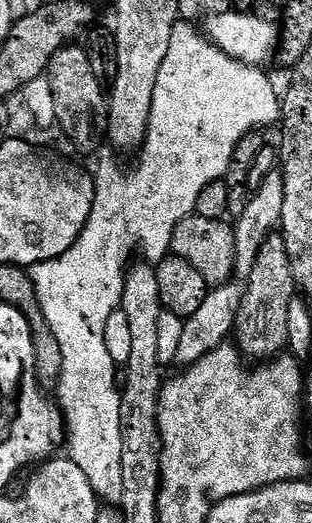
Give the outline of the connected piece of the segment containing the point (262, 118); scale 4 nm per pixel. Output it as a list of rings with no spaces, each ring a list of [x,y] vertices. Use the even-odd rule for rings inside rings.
[[[185,19],[178,20],[173,38],[171,39],[171,47],[167,50],[167,59],[163,59],[163,71],[159,71],[159,79],[155,83],[155,103],[151,103],[151,123],[149,124],[149,134],[145,140],[145,144],[139,150],[141,158],[137,161],[137,166],[134,169],[120,169],[117,165],[105,165],[101,170],[96,170],[95,173],[95,203],[91,211],[91,219],[87,219],[87,227],[83,227],[83,231],[79,235],[79,239],[75,239],[75,243],[66,253],[59,255],[50,261],[44,261],[38,265],[32,266],[31,276],[35,283],[35,291],[39,303],[43,307],[43,315],[47,315],[47,323],[51,323],[51,331],[55,331],[55,339],[59,339],[59,348],[63,350],[63,375],[59,384],[56,386],[55,392],[61,396],[59,400],[59,408],[63,414],[63,420],[67,428],[67,445],[69,441],[69,450],[67,456],[70,461],[75,463],[75,467],[79,467],[79,471],[83,471],[83,475],[87,475],[87,483],[91,483],[91,487],[95,491],[98,500],[109,507],[120,506],[123,499],[123,431],[121,430],[121,390],[119,388],[119,369],[114,365],[111,359],[111,354],[107,352],[107,346],[103,339],[105,333],[107,319],[111,319],[111,315],[120,309],[121,300],[123,299],[123,289],[125,287],[125,274],[130,268],[129,256],[138,249],[142,253],[144,260],[149,263],[156,263],[167,256],[170,256],[173,248],[173,236],[175,235],[175,227],[179,227],[179,223],[183,219],[194,216],[199,194],[203,191],[203,187],[207,187],[211,183],[222,180],[228,174],[229,164],[231,163],[231,155],[235,155],[235,147],[240,143],[248,133],[254,131],[265,131],[268,125],[276,126],[281,120],[281,102],[282,98],[279,93],[273,90],[273,85],[269,82],[269,77],[265,74],[264,68],[248,65],[242,61],[231,59],[231,55],[227,55],[214,45],[208,37],[202,35],[193,25],[188,25]]]

